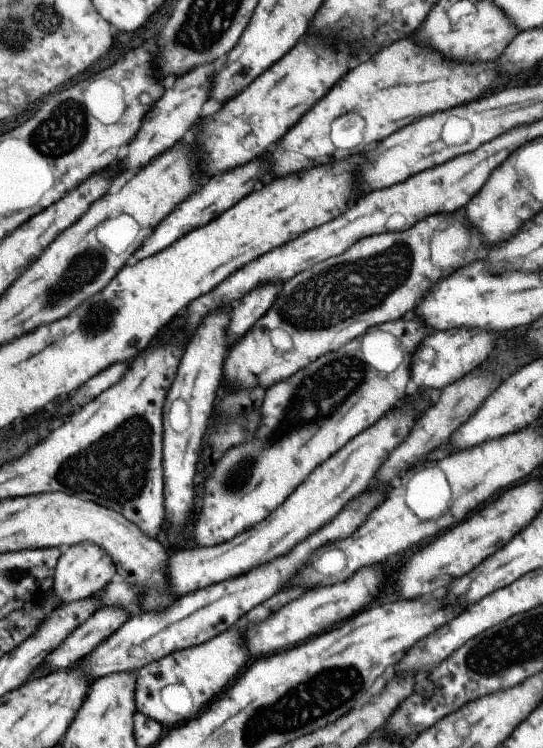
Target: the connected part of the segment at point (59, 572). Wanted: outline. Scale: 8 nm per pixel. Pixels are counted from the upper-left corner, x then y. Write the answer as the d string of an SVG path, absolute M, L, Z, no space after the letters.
M89 542L78 543L61 552L54 567L51 593L63 604L87 599L101 591L115 576L115 566L105 550Z

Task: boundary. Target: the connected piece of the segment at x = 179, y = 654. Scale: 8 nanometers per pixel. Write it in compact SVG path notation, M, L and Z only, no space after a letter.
M296 587L280 589L269 600L265 600L259 606L251 608L227 632L223 632L223 634L219 634L219 636L215 636L215 638L211 638L211 640L207 640L199 646L191 646L187 650L177 650L177 652L139 668L135 672L135 708L141 714L145 714L146 718L159 722L161 726L175 726L175 724L195 716L217 692L221 692L235 678L239 666L245 664L249 654L245 650L244 641L239 640L241 630L247 624L262 622L263 618L267 618L279 606L283 606L289 600L298 598L299 594L307 590L309 589L297 589Z

